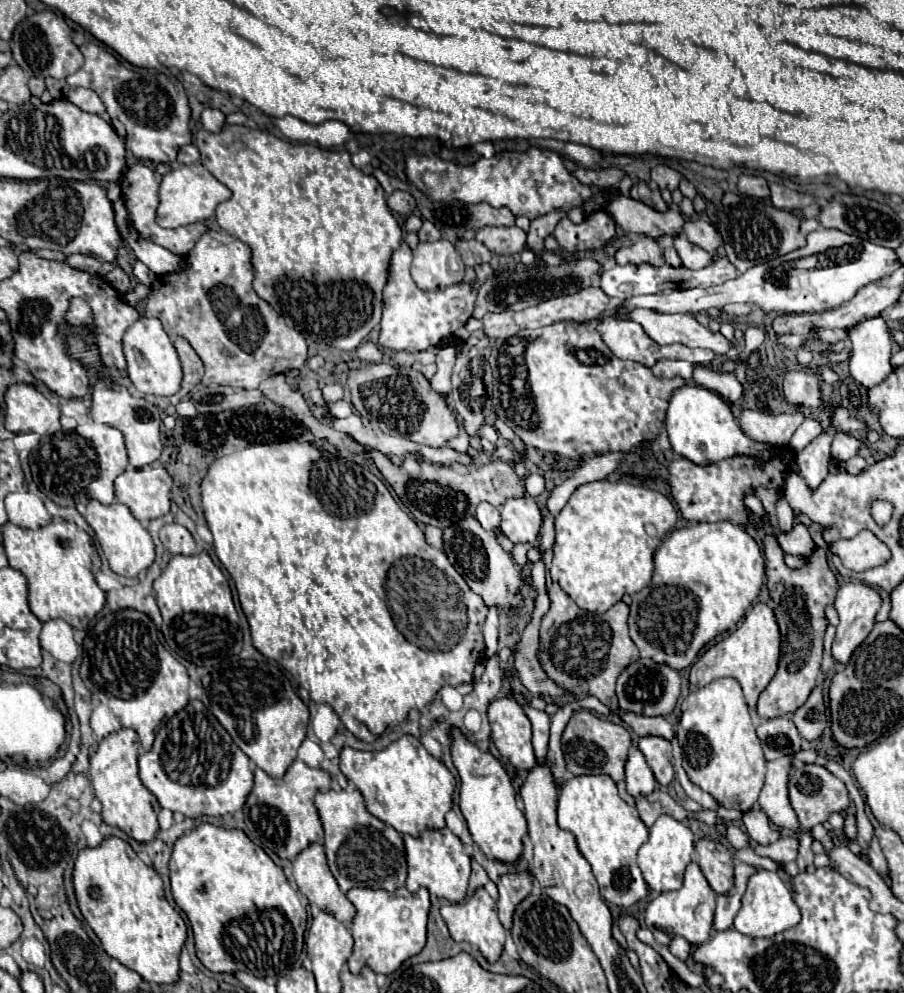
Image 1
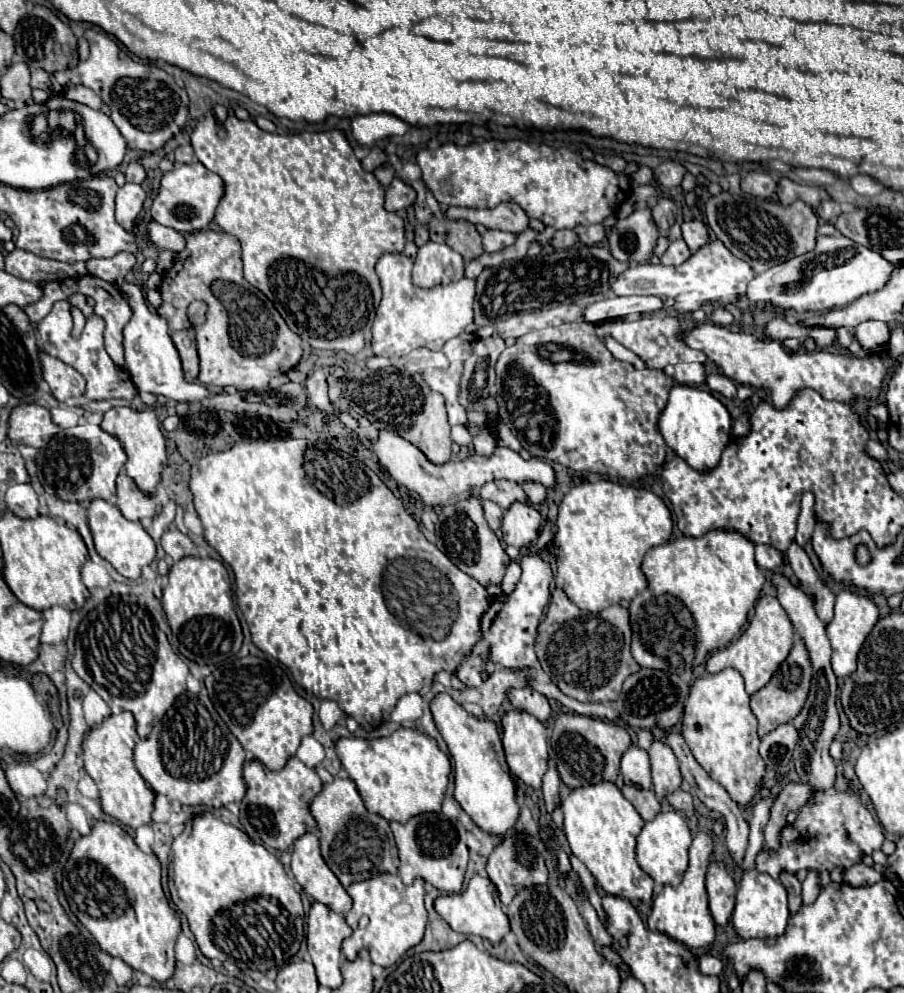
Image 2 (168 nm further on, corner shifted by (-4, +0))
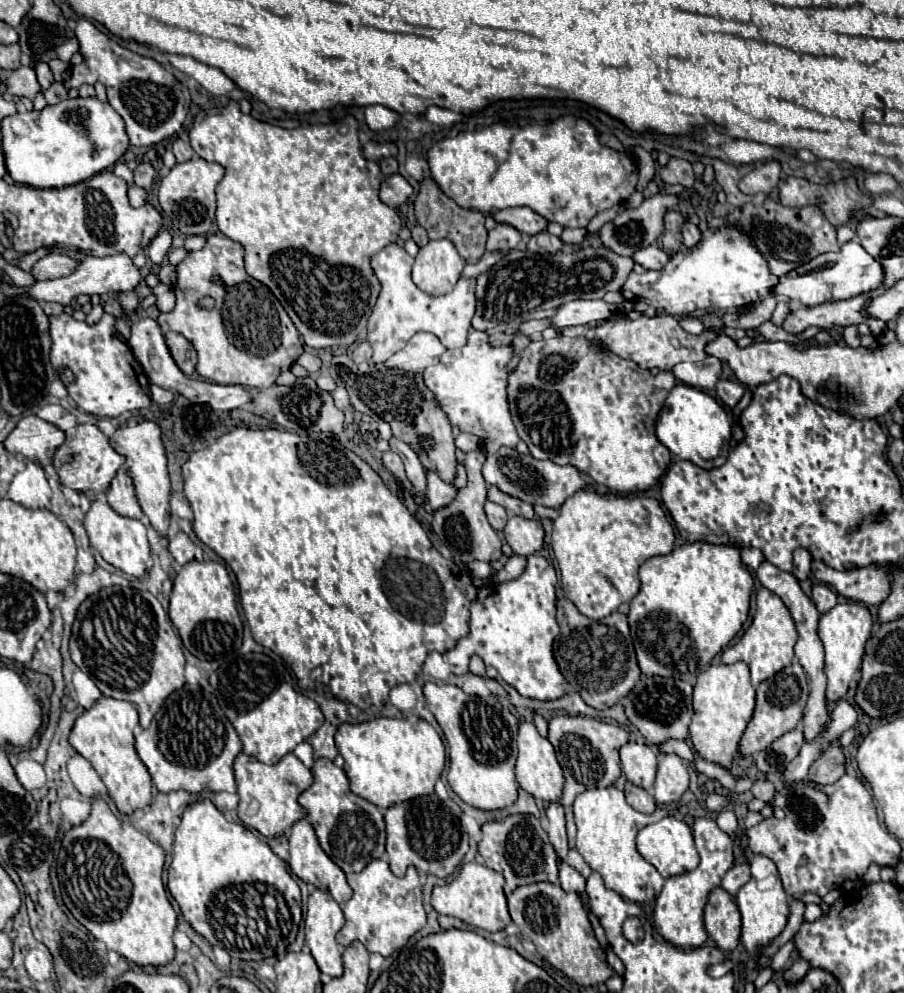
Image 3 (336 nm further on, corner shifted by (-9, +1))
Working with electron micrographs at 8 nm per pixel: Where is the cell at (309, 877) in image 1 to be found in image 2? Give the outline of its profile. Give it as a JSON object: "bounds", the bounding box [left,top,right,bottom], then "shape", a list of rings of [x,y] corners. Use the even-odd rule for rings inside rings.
{"bounds":[292,832,352,914],"shape":[[[314,832],[302,834],[292,844],[292,874],[308,896],[334,912],[346,914],[352,908],[352,898],[320,856],[320,842]]]}

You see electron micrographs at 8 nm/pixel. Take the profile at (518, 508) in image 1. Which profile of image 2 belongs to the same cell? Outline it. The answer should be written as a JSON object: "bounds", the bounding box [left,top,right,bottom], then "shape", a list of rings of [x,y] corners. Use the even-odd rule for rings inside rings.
{"bounds":[502,504,542,548],"shape":[[[512,504],[502,522],[502,538],[506,544],[516,548],[526,548],[536,542],[540,532],[542,516],[530,504]]]}

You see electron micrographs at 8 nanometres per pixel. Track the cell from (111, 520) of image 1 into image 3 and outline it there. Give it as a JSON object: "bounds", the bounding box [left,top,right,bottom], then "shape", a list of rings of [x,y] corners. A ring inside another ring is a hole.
{"bounds":[85,501,151,577],"shape":[[[93,501],[91,509],[85,515],[85,529],[91,539],[91,547],[97,549],[109,565],[133,577],[143,577],[147,573],[147,565],[151,559],[151,545],[147,539],[147,529],[139,519],[119,515],[117,511],[111,509],[107,501]]]}

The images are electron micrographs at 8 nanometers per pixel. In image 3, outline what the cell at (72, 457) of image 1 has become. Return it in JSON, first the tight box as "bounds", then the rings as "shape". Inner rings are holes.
{"bounds":[53,425,125,493],"shape":[[[77,425],[69,431],[65,431],[67,439],[65,443],[53,453],[53,469],[57,471],[59,481],[69,487],[75,489],[79,493],[87,493],[87,491],[95,491],[95,493],[105,493],[113,481],[113,477],[117,475],[119,467],[125,463],[125,457],[121,457],[111,445],[109,439],[99,431],[97,425]]]}

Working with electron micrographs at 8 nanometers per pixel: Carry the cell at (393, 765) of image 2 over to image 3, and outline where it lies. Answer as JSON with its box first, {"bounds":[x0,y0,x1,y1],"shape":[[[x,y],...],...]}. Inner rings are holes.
{"bounds":[335,719,447,809],"shape":[[[373,719],[367,723],[349,725],[343,723],[339,731],[335,733],[335,743],[339,753],[345,759],[345,773],[351,781],[351,791],[365,801],[377,805],[379,809],[389,809],[393,805],[399,805],[403,801],[411,801],[415,797],[431,795],[435,791],[435,783],[441,777],[447,757],[445,757],[445,745],[439,737],[439,733],[423,719],[417,723],[411,723],[407,719]]]}

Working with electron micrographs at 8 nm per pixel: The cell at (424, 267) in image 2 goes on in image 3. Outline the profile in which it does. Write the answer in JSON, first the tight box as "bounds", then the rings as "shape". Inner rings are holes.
{"bounds":[413,239,465,295],"shape":[[[449,239],[429,241],[415,257],[413,283],[425,293],[445,295],[455,287],[463,267],[465,259]]]}

